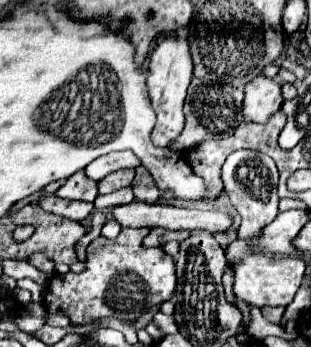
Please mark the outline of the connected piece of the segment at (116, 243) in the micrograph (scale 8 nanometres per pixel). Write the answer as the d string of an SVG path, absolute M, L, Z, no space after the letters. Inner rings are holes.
M121 229L115 239L97 237L87 247L85 271L53 275L45 287L45 307L51 313L63 311L73 325L85 325L97 317L117 315L139 319L149 307L171 299L175 291L175 261L161 247L145 247L143 239L151 229Z

